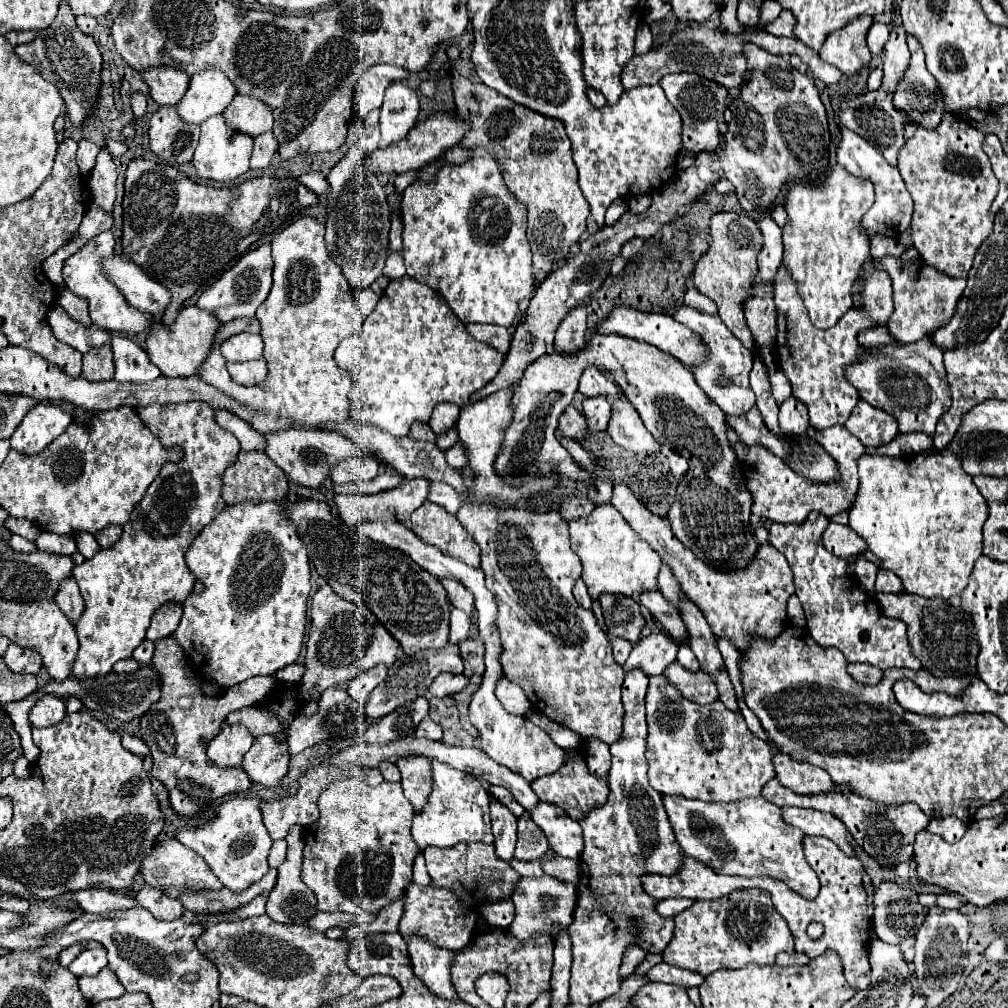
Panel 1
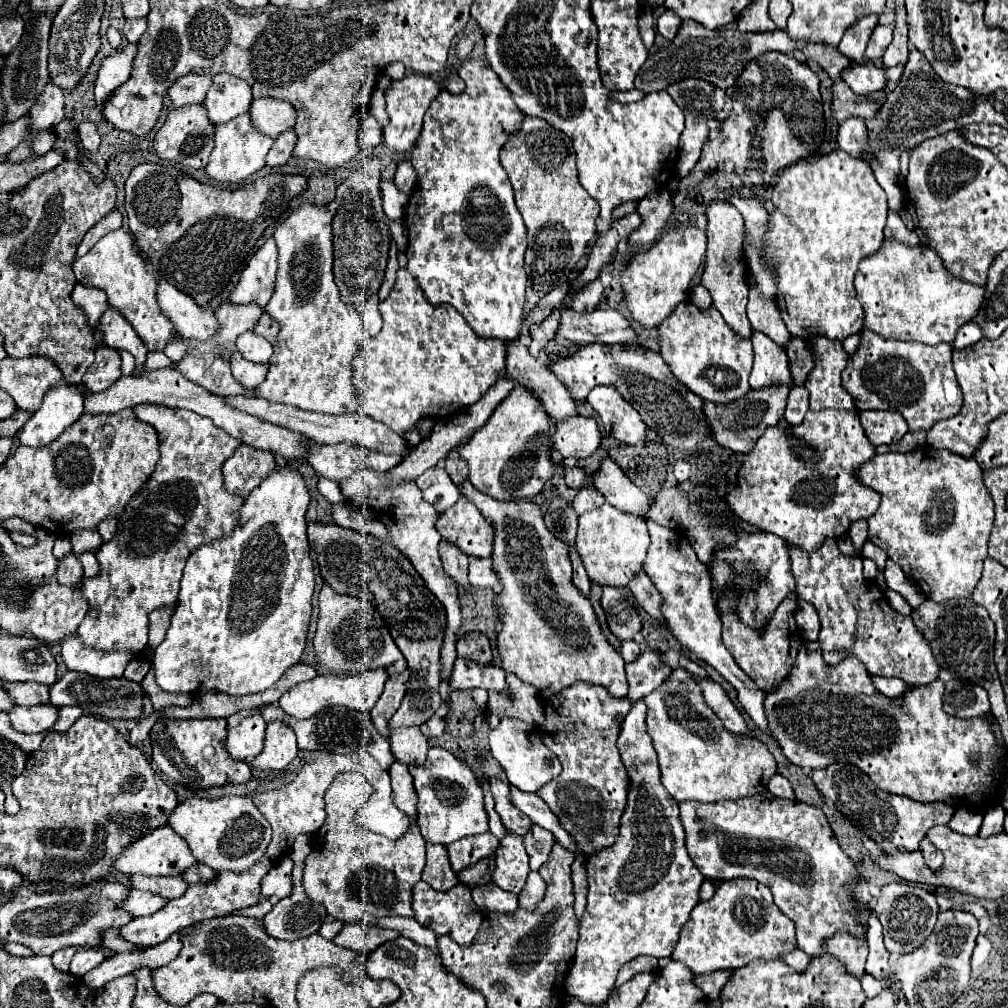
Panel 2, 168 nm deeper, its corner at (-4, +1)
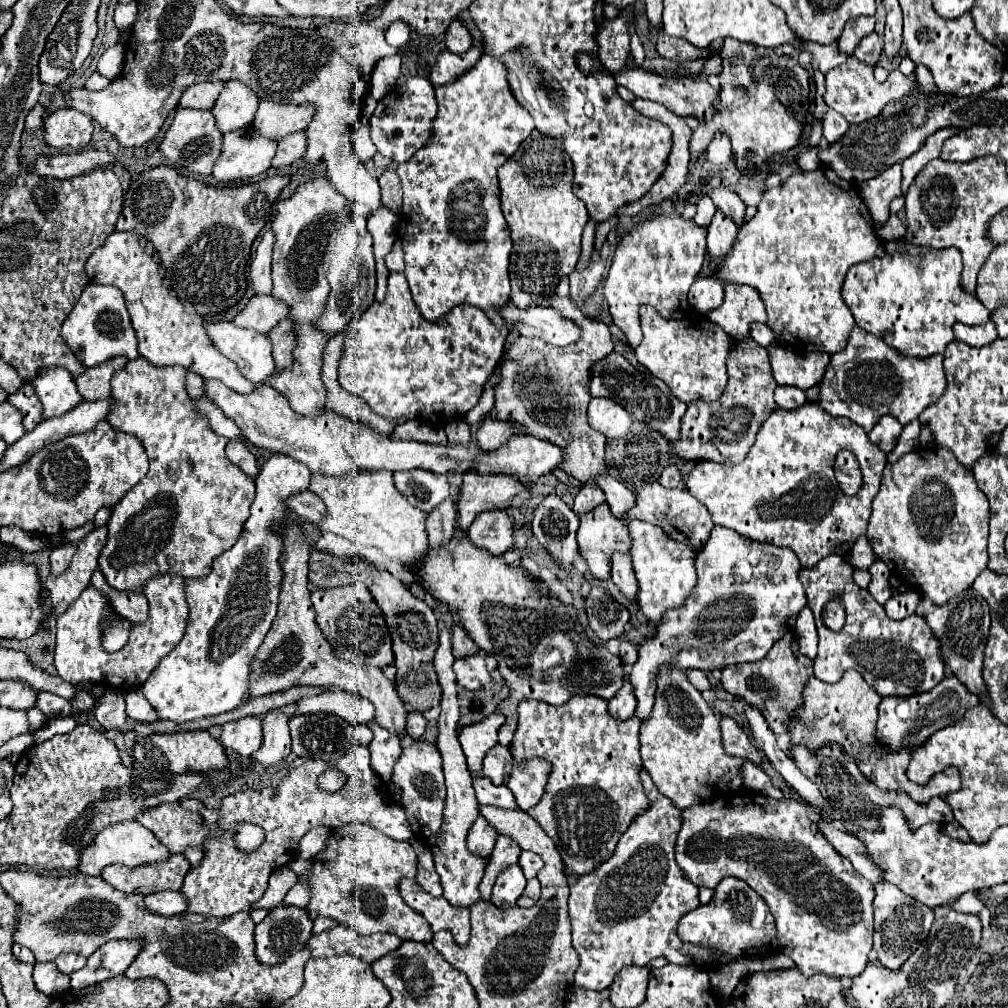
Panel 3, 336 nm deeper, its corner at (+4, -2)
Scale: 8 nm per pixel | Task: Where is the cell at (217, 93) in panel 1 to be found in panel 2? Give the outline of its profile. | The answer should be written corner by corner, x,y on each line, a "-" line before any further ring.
220,73
214,77
204,107
208,111
208,119
214,125
220,125
220,123
228,123
230,119
242,113
248,113
252,99
254,99
252,89
244,79
238,79
228,73

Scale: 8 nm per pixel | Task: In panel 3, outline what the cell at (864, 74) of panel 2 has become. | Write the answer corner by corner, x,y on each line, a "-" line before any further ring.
850,56
848,62
844,62
844,66
838,66
838,68
832,68
828,74
826,74
826,94
824,94
824,102
840,112
850,124
860,124
864,120
870,120
874,116
880,114
880,110
892,102
892,100
898,100
902,98
904,94
916,90
916,82
914,78
908,78
904,76
900,70
894,70
888,74
886,82
876,82
874,78
874,68
860,62
856,56

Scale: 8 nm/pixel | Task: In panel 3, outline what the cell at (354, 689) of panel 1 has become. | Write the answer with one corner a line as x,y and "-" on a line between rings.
324,690
316,696
304,696
294,702
294,716
328,712
352,724
368,724
374,720
374,706
360,694
348,690

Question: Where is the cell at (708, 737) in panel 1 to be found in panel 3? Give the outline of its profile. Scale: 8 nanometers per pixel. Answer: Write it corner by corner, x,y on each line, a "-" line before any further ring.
664,666
652,712
640,722
640,758
656,788
680,810
738,794
744,788
744,758
728,756
720,744
720,724
702,694
688,682
684,670

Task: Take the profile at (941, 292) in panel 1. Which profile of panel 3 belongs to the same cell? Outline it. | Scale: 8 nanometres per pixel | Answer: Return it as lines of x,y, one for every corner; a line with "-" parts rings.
890,240
890,242
884,242
880,256
868,262
854,264
848,270
842,296
860,328
882,338
888,346
896,348
900,354
926,358
926,356
944,352
946,344
954,340
952,326
956,322
974,326
974,324
986,324
990,320
988,310
982,306
976,294
970,294
960,286
960,272
962,272
962,258
956,248
928,250
924,246
922,248
914,246
908,240

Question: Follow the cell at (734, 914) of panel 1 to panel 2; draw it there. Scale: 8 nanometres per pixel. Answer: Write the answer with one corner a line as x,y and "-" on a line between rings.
730,879
730,881
722,881
720,887
716,887
716,893
710,901
700,901
692,909
690,919
682,927
680,941
676,945
672,959
682,961
696,975
708,975
720,969
744,967
754,959
782,959
786,953
794,949
796,949
794,923
774,905
770,889
758,883
756,879

